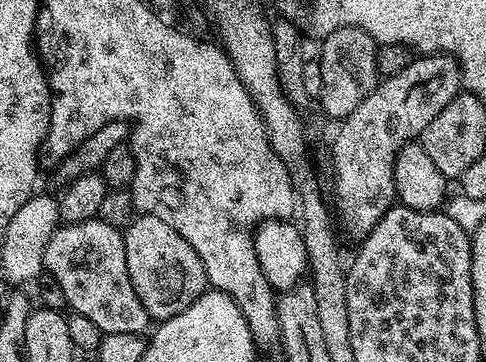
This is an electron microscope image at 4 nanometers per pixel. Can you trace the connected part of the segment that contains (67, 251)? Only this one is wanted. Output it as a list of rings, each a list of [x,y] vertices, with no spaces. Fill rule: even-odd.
[[[100,218],[75,222],[74,224],[62,223],[51,234],[51,242],[47,242],[45,251],[44,271],[59,282],[63,290],[66,305],[74,313],[83,315],[88,321],[93,322],[102,334],[135,334],[142,335],[150,327],[151,317],[139,302],[139,294],[135,294],[135,286],[131,286],[131,274],[127,274],[127,254],[125,253],[125,237],[122,229],[109,225]]]

